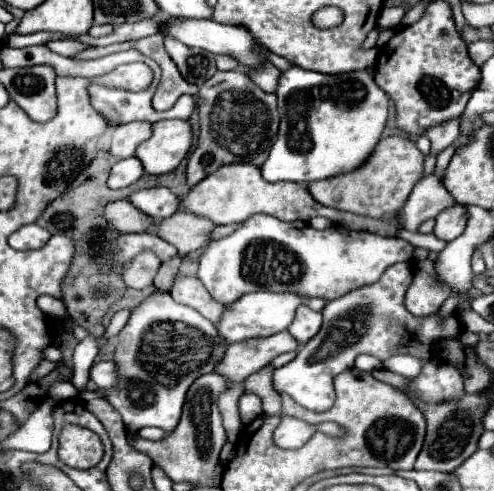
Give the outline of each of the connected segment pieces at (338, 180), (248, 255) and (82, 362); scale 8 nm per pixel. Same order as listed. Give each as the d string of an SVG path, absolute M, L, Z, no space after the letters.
M390 136L378 142L370 160L366 160L366 164L358 170L328 180L312 182L308 184L308 190L314 196L314 200L318 200L322 206L394 222L400 216L414 184L422 178L422 172L424 154L416 148L416 144L404 136Z
M256 214L256 216L250 216L234 234L220 238L220 240L212 240L208 244L208 248L204 250L200 258L198 278L206 286L210 296L224 306L236 302L240 296L248 292L258 292L258 290L298 292L306 298L320 296L324 300L334 300L354 288L374 284L386 268L398 262L412 260L412 250L414 248L406 240L400 240L400 238L380 236L372 232L358 232L358 230L350 230L338 224L326 230L314 230L310 224L282 222L274 216Z
M88 336L82 342L78 342L76 350L74 350L74 378L72 384L76 390L84 390L88 384L88 372L90 366L94 364L94 358L98 354L98 348L102 344L104 338L96 338L96 336Z

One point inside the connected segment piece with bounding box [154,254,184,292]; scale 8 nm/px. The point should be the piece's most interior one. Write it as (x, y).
(163, 281)

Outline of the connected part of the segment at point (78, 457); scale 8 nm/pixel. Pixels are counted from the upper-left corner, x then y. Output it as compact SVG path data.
M68 426L62 430L58 456L68 466L88 468L90 464L98 464L102 460L102 454L102 442L94 432L80 426Z

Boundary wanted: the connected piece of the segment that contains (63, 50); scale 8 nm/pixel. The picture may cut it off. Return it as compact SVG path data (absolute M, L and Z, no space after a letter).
M60 40L60 42L48 42L46 44L52 52L58 52L62 56L74 56L76 52L88 48L86 44L80 44L80 42L74 42L74 40Z

